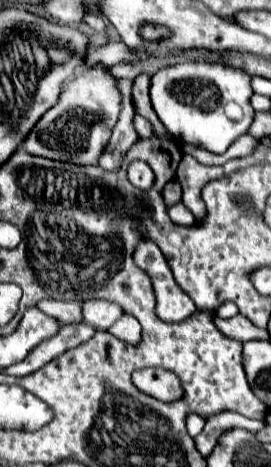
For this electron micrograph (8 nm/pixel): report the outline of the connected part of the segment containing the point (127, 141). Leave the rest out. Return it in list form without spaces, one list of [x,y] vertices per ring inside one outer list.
[[[117,79],[117,89],[123,95],[121,113],[119,113],[119,121],[117,121],[117,125],[113,129],[107,153],[103,153],[103,157],[99,159],[99,165],[103,169],[107,169],[107,171],[119,169],[119,165],[123,161],[123,155],[139,139],[139,135],[137,135],[137,131],[133,127],[135,109],[133,109],[133,101],[131,101],[131,87],[133,87],[131,79]]]

